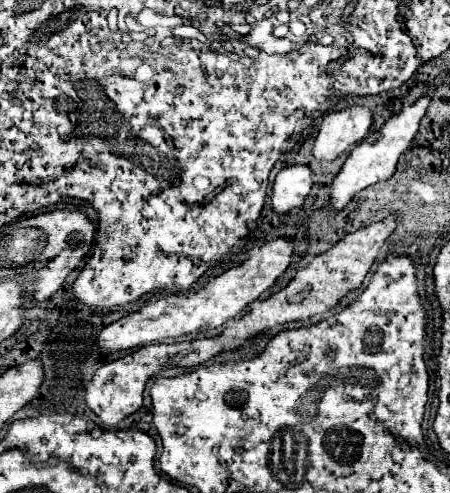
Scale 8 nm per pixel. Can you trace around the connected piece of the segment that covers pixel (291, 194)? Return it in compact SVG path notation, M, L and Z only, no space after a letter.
M287 166L273 182L271 208L275 214L287 214L293 208L303 206L313 186L313 172L309 166Z

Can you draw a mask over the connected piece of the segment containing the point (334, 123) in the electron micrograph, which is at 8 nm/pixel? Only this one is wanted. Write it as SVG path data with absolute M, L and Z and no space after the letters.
M351 106L341 112L331 112L323 118L319 134L313 144L313 158L319 162L333 162L349 146L361 142L371 126L371 112L365 106Z

